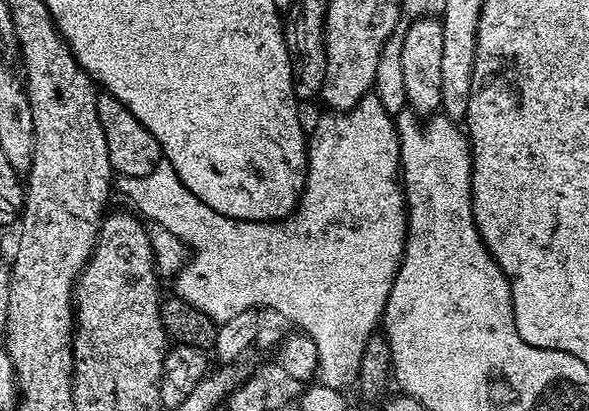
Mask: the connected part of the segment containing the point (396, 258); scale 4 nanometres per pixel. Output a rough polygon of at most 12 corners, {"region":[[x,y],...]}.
{"region":[[376,95],[311,129],[282,221],[240,221],[162,163],[121,177],[191,256],[176,296],[274,309],[357,379],[407,210]]}

